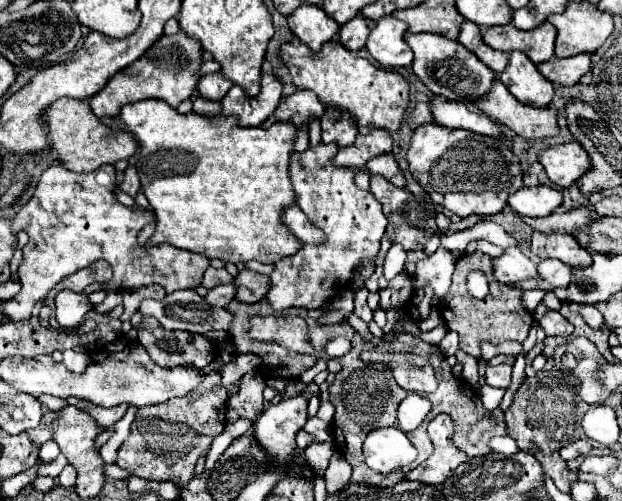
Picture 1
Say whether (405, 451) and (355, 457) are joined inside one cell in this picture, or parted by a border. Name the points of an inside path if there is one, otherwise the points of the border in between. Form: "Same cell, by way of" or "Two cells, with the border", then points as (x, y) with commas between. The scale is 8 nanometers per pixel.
Two cells, with the border (373, 430), (371, 433), (368, 433), (363, 444), (366, 464), (373, 471), (382, 473), (394, 471)

